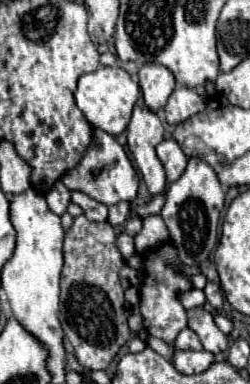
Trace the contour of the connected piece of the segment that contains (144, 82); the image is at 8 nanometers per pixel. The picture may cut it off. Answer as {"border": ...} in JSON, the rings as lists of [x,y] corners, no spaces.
{"border":[[[145,63],[139,69],[139,85],[147,107],[159,111],[175,89],[175,77],[167,67],[159,63]]]}

